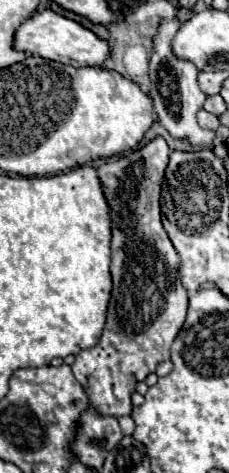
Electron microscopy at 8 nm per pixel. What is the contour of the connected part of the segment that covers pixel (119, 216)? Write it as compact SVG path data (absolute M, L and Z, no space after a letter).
M154 137L144 147L120 157L116 163L104 163L98 167L98 177L104 185L106 199L112 207L112 265L110 273L114 279L112 299L108 305L108 321L102 333L102 339L96 347L80 351L76 355L76 363L72 365L72 373L76 381L86 389L92 405L98 413L104 415L130 415L132 413L132 393L136 391L136 383L144 381L150 373L156 371L156 365L170 359L170 345L176 339L178 331L184 325L188 295L180 283L180 255L176 253L172 241L168 239L162 223L160 223L160 185L164 179L164 169L168 165L170 149L162 137Z

